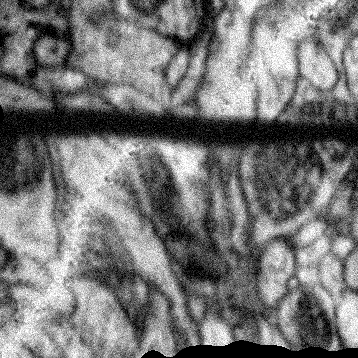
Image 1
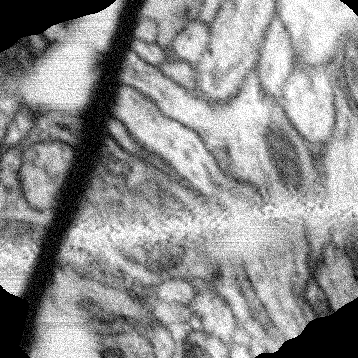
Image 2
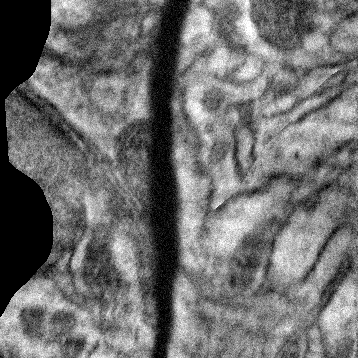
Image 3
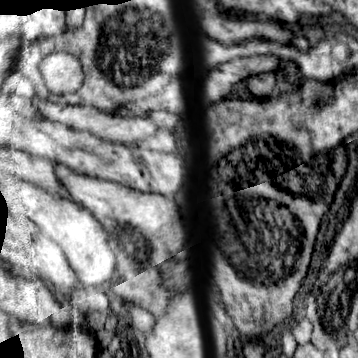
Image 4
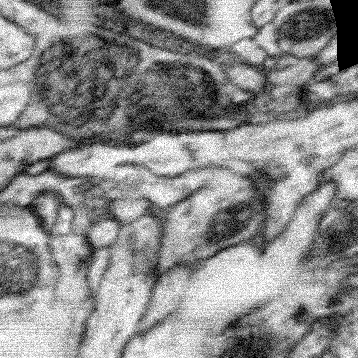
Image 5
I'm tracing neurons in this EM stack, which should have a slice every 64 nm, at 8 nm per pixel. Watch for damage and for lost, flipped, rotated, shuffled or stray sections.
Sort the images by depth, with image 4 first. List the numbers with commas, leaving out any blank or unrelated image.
4, 3, 5, 2, 1

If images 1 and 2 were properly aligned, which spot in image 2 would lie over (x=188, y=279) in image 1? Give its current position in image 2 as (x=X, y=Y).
(x=294, y=270)

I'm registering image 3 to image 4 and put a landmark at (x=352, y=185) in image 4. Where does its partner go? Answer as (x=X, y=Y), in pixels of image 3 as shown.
(x=124, y=197)

